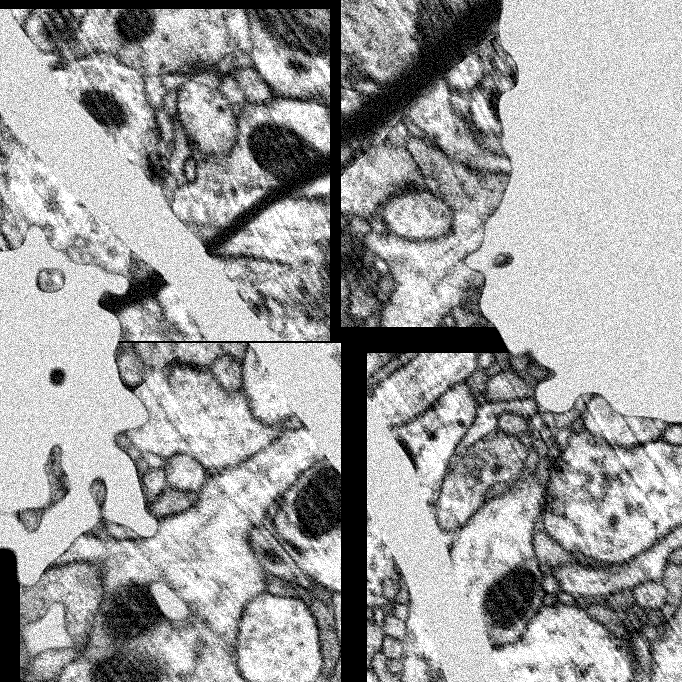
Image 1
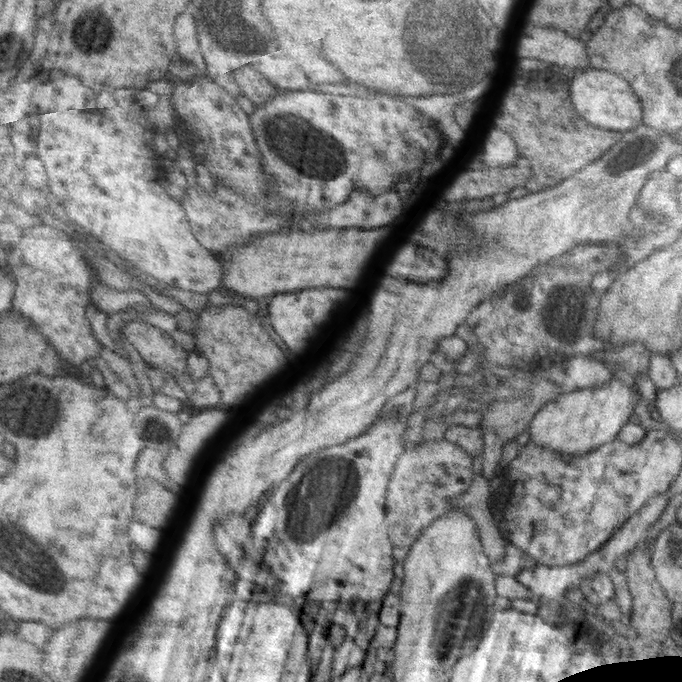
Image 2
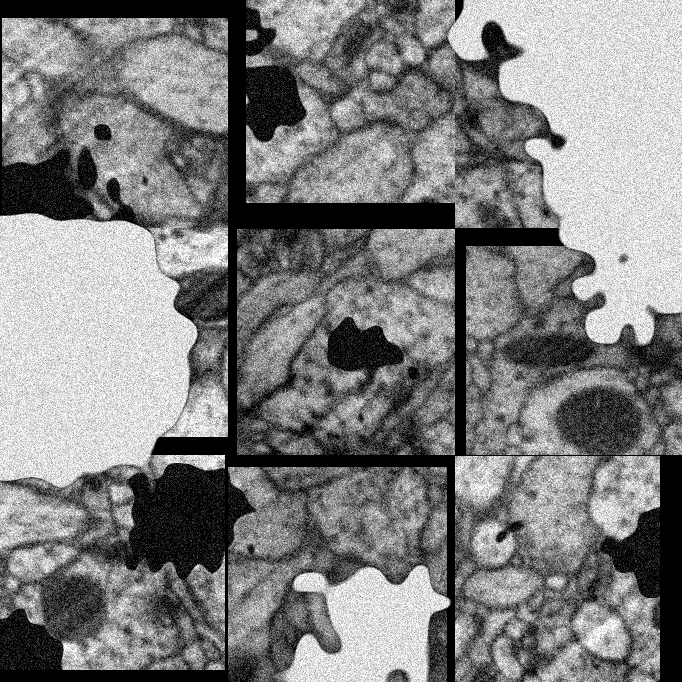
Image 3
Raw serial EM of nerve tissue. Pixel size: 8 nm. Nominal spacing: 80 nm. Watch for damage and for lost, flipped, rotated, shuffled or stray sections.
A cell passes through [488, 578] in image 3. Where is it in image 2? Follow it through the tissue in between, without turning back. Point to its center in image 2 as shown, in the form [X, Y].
[549, 45]

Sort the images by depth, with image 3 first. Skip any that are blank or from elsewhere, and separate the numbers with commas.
3, 1, 2

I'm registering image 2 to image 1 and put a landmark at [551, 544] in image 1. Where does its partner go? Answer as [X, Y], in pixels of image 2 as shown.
[502, 548]

